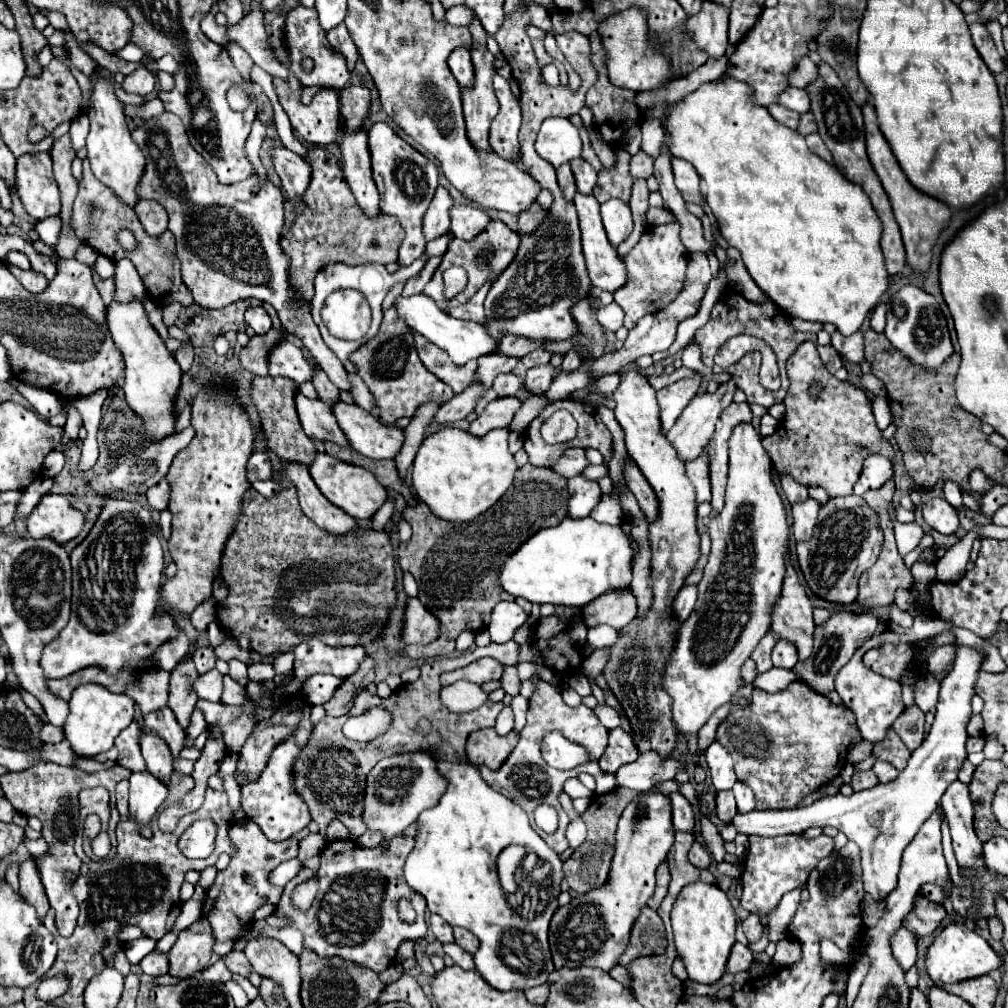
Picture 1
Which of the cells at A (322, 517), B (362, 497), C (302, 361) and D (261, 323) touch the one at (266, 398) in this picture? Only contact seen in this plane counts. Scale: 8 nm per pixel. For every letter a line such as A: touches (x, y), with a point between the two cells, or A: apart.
A: touches (296, 463)
B: touches (313, 461)
C: touches (285, 377)
D: apart

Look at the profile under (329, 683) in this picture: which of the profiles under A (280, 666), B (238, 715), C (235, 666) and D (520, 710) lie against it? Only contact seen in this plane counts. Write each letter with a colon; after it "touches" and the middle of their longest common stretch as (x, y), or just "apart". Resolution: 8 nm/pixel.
A: apart
B: apart
C: apart
D: apart

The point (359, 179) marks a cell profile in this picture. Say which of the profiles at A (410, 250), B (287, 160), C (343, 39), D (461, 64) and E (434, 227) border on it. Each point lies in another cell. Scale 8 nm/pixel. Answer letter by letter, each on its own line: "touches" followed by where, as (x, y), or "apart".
A: touches (371, 168)
B: apart
C: apart
D: apart
E: apart

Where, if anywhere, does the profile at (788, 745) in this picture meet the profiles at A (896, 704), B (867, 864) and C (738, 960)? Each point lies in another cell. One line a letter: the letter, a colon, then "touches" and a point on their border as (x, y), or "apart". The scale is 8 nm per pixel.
A: touches (854, 717)
B: touches (776, 809)
C: apart

